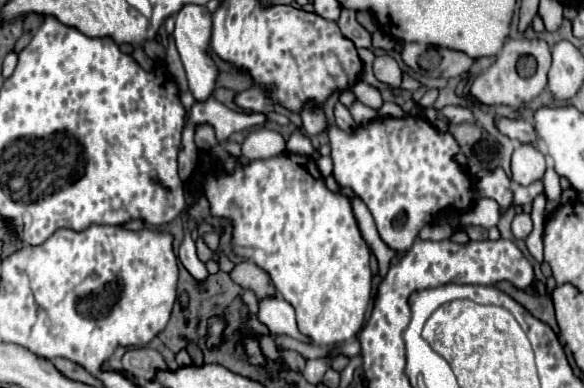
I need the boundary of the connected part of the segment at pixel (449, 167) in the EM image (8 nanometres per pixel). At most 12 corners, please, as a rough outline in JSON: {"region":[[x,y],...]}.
{"region":[[421,117],[329,127],[333,177],[397,253],[511,181]]}

